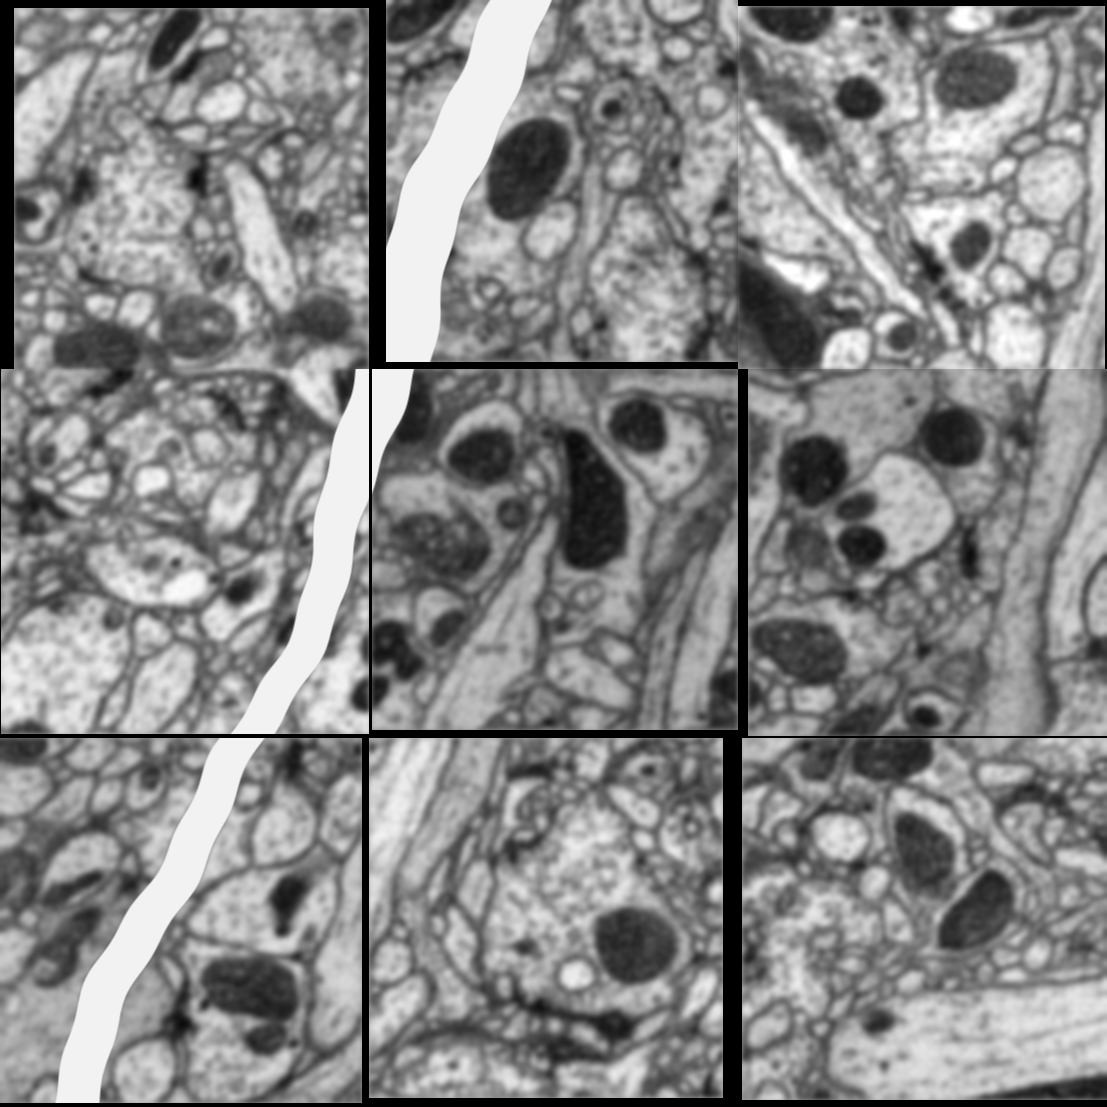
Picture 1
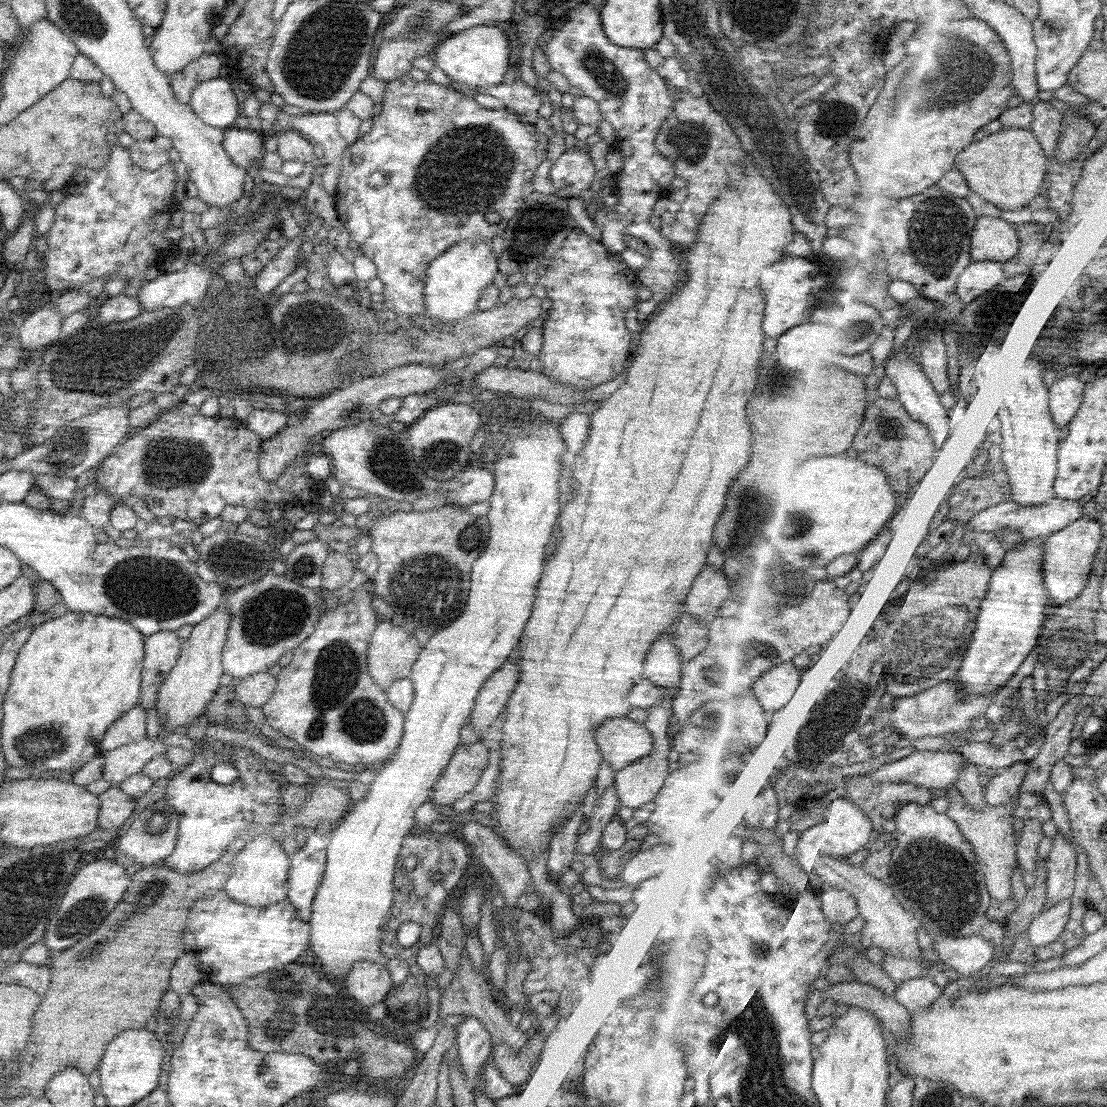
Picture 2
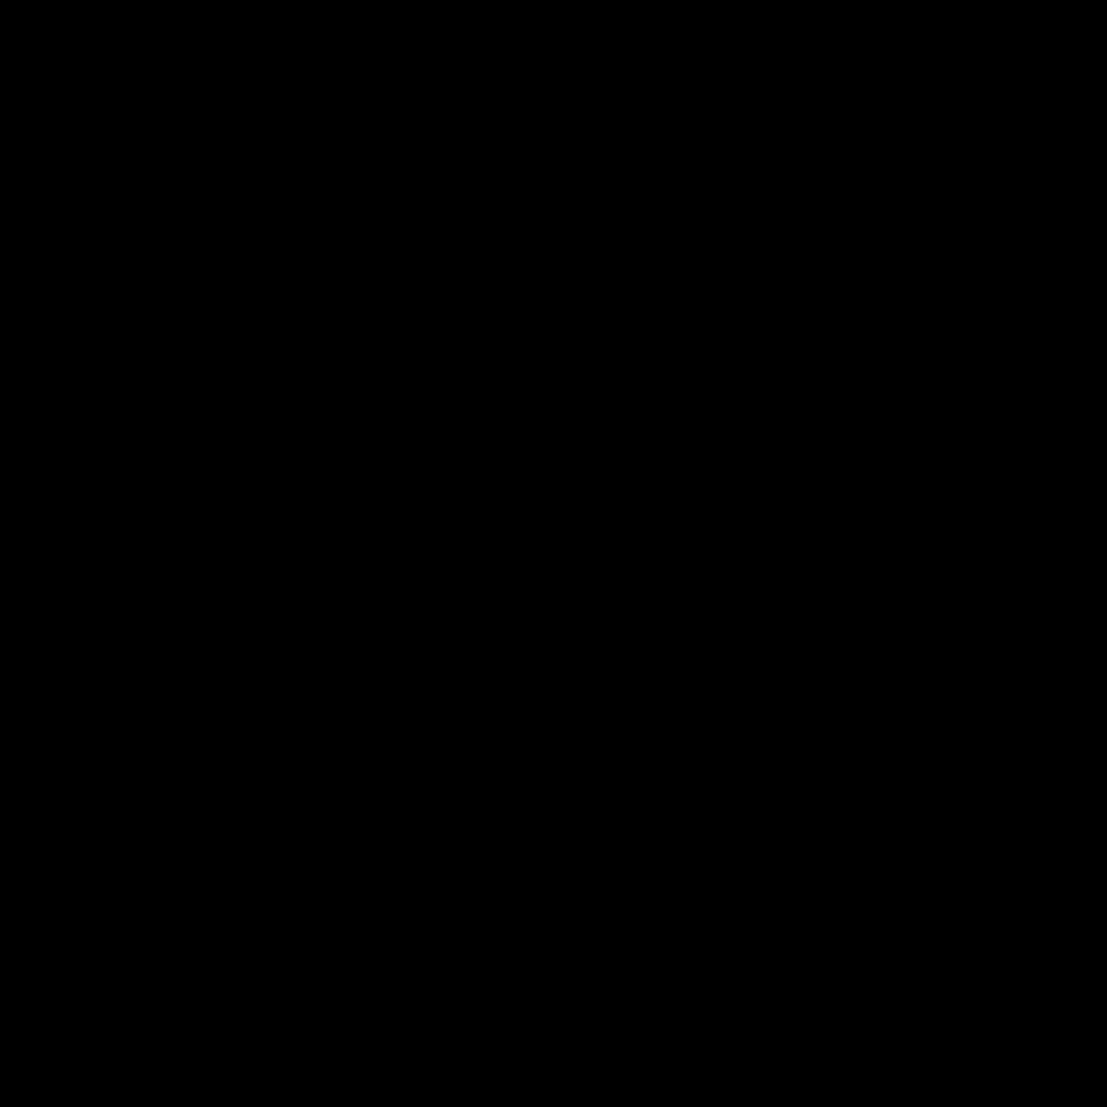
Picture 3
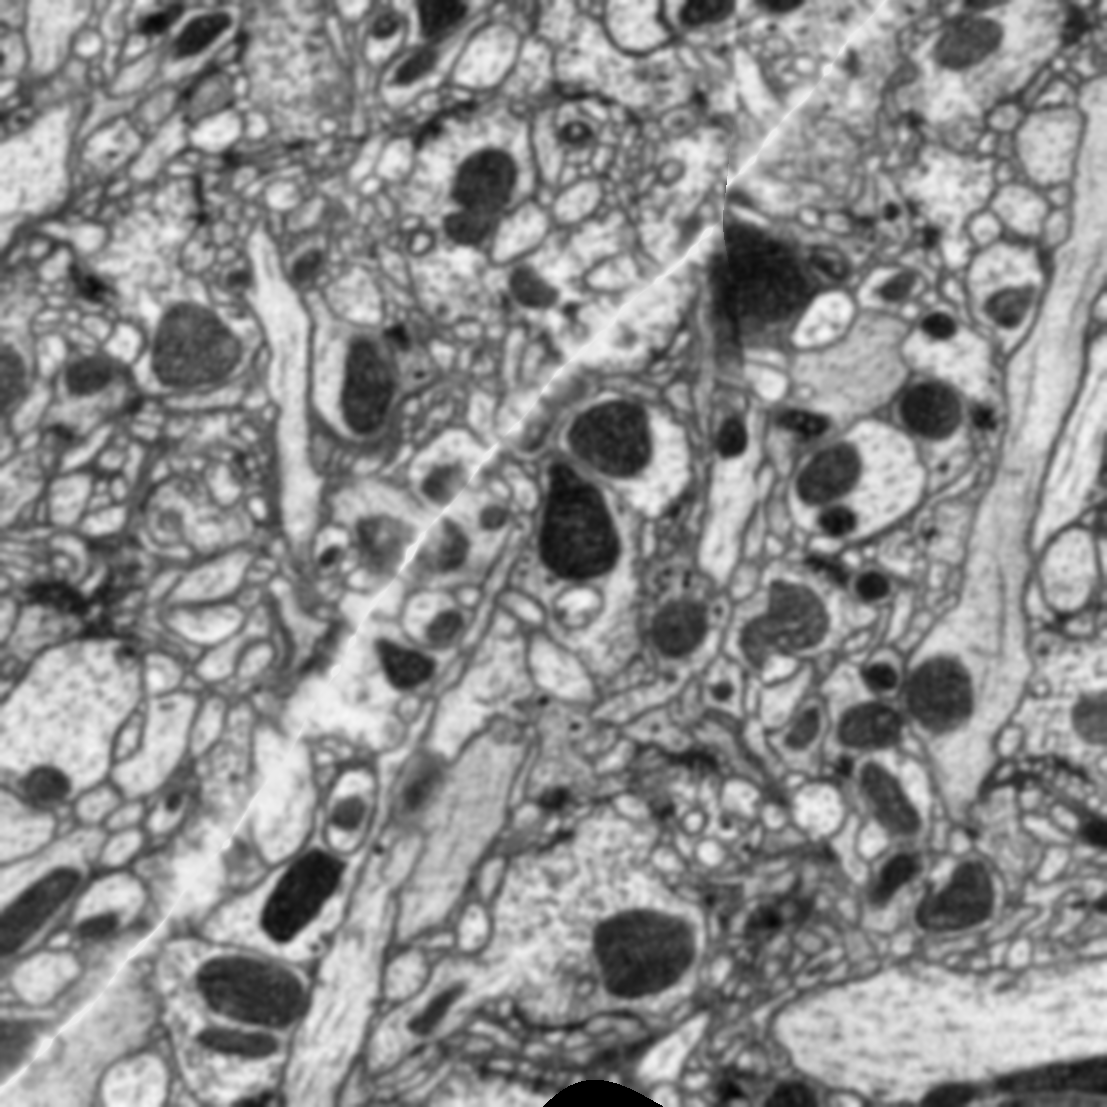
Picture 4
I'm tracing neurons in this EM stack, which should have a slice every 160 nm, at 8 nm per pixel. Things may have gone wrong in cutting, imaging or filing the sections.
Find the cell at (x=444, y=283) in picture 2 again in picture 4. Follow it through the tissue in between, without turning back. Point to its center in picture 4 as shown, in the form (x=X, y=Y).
(x=519, y=232)

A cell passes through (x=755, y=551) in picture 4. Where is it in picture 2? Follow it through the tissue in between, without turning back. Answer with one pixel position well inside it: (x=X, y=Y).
(x=702, y=600)

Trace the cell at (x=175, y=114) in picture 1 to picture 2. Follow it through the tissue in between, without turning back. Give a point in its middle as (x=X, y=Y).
(x=185, y=83)

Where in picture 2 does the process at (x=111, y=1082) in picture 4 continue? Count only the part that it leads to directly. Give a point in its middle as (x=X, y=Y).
(x=132, y=1069)

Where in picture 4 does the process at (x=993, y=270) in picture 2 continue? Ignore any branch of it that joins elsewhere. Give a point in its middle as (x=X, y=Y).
(x=984, y=228)

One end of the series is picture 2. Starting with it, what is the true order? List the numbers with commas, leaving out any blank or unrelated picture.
2, 1, 4

